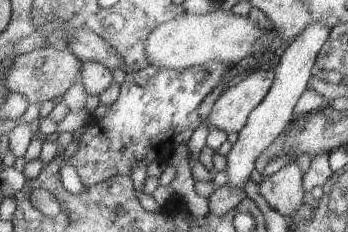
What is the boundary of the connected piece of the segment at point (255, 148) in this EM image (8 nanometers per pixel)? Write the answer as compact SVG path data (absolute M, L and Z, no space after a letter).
M320 20L312 22L296 39L287 47L279 63L272 70L275 75L275 85L264 101L252 110L247 126L239 133L238 140L233 144L227 156L226 178L229 186L243 189L250 180L258 156L280 136L295 118L295 109L301 97L308 91L308 84L312 78L312 70L317 63L319 53L330 37L331 29Z

